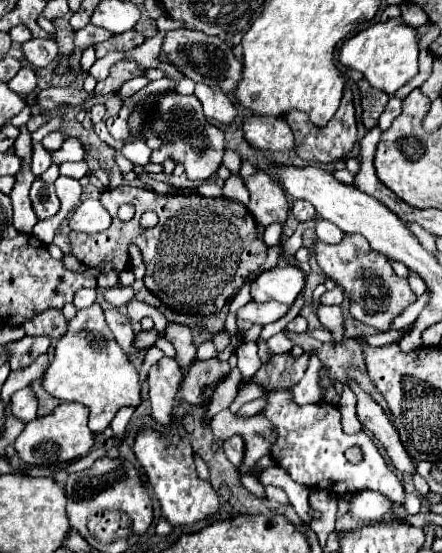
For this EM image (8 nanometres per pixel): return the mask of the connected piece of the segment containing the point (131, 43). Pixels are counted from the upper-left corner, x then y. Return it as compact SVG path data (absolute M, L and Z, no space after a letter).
M127 31L127 33L121 33L121 35L113 35L111 39L107 39L103 43L97 43L95 45L95 51L97 51L97 57L103 57L109 51L115 51L115 49L117 51L133 49L139 43L143 43L143 35L139 35L137 31Z

